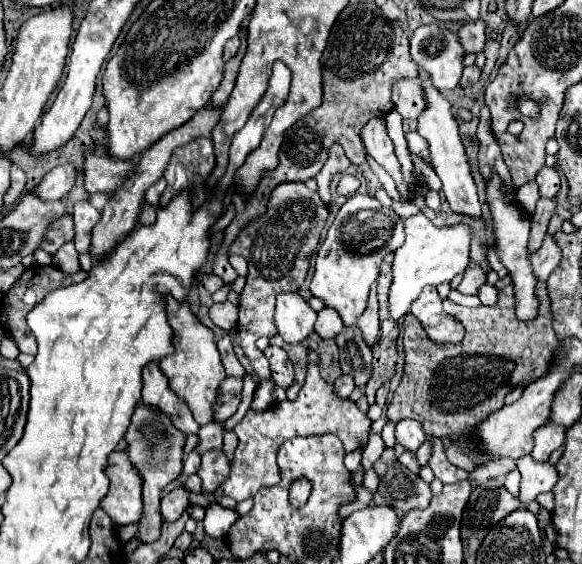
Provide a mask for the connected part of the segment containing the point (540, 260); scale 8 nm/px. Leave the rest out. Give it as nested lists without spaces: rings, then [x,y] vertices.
[[[547,234],[543,240],[543,246],[533,252],[531,256],[531,264],[533,264],[533,272],[539,280],[547,280],[549,274],[559,266],[561,262],[561,250],[555,246],[553,242],[553,234]]]

